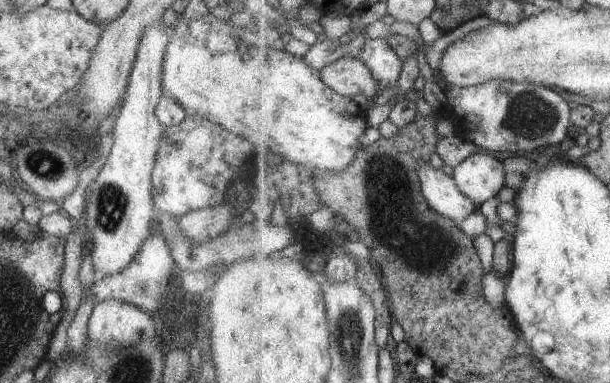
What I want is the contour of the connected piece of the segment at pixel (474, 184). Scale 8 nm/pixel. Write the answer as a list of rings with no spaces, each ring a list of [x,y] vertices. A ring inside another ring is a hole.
[[[478,152],[455,168],[454,178],[461,190],[481,206],[501,194],[506,187],[507,171],[496,156]]]

